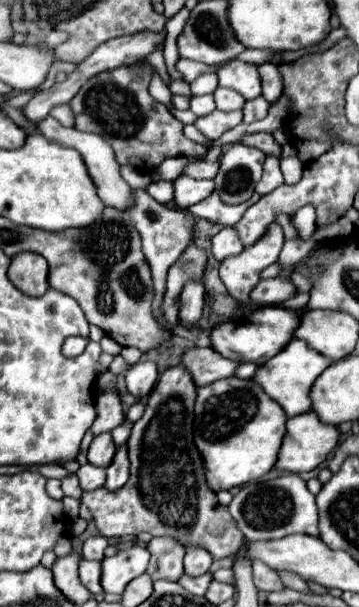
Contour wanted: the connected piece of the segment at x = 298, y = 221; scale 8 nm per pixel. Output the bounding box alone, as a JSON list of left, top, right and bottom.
[292,205,315,240]

